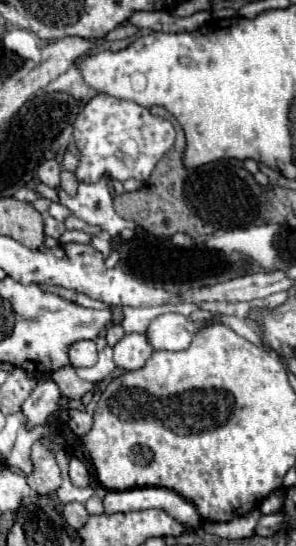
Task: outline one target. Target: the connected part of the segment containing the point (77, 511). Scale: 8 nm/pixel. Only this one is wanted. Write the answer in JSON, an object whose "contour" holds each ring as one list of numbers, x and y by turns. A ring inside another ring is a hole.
{"contour":[[67,503,63,507,63,517,65,517,65,521,67,521,69,527,79,529,79,527,83,527,87,523,89,513,87,513,85,505,81,505,81,503]]}

